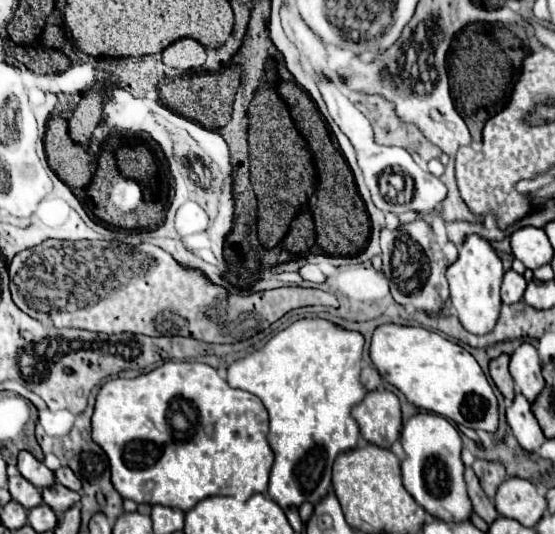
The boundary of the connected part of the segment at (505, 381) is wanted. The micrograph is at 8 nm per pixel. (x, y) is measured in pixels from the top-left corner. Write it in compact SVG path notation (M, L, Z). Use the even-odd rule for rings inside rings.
M500 355L498 359L494 359L490 363L490 375L492 375L496 387L500 389L500 393L506 397L506 401L512 403L516 393L514 393L514 379L512 379L512 375L508 371L508 363L510 363L510 357L508 355Z

